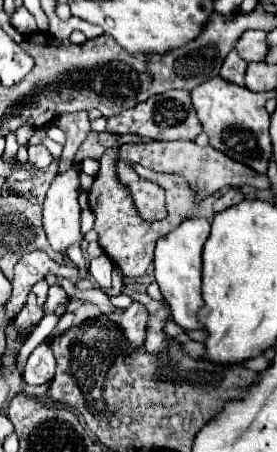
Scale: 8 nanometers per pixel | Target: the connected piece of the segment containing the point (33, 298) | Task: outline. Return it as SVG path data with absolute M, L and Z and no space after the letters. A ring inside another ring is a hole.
M40 280L38 286L34 286L34 290L30 290L24 308L22 308L22 310L18 312L18 316L16 316L16 328L18 328L20 332L28 332L32 324L38 324L38 322L42 320L42 316L44 316L42 306L44 306L48 288L50 288L48 282L46 282L46 280Z

